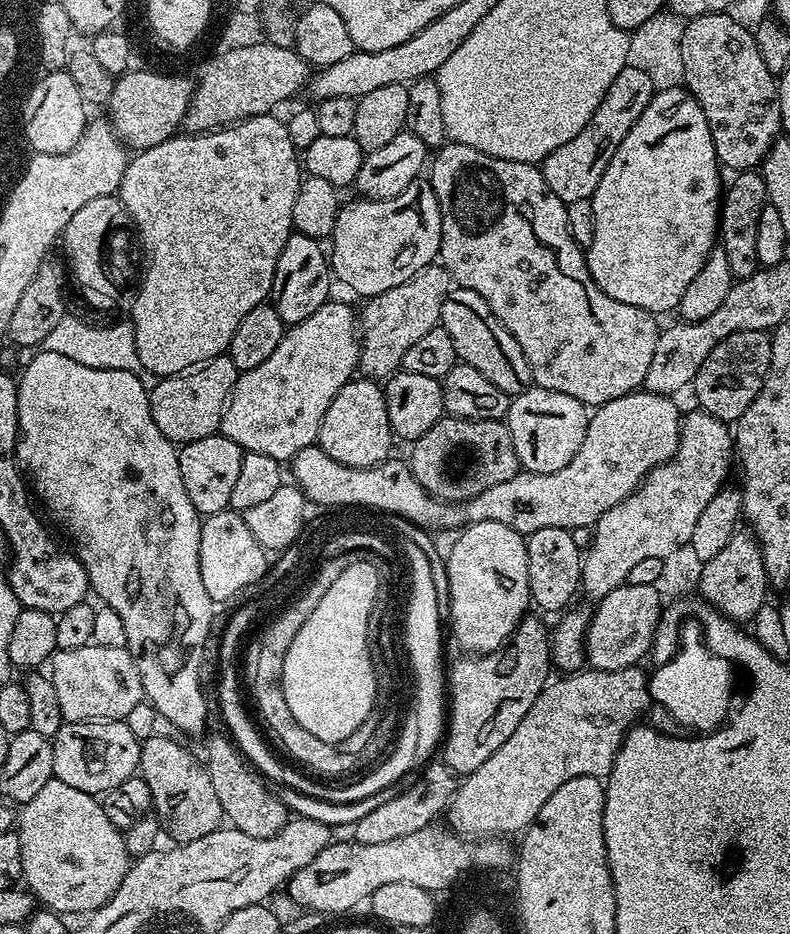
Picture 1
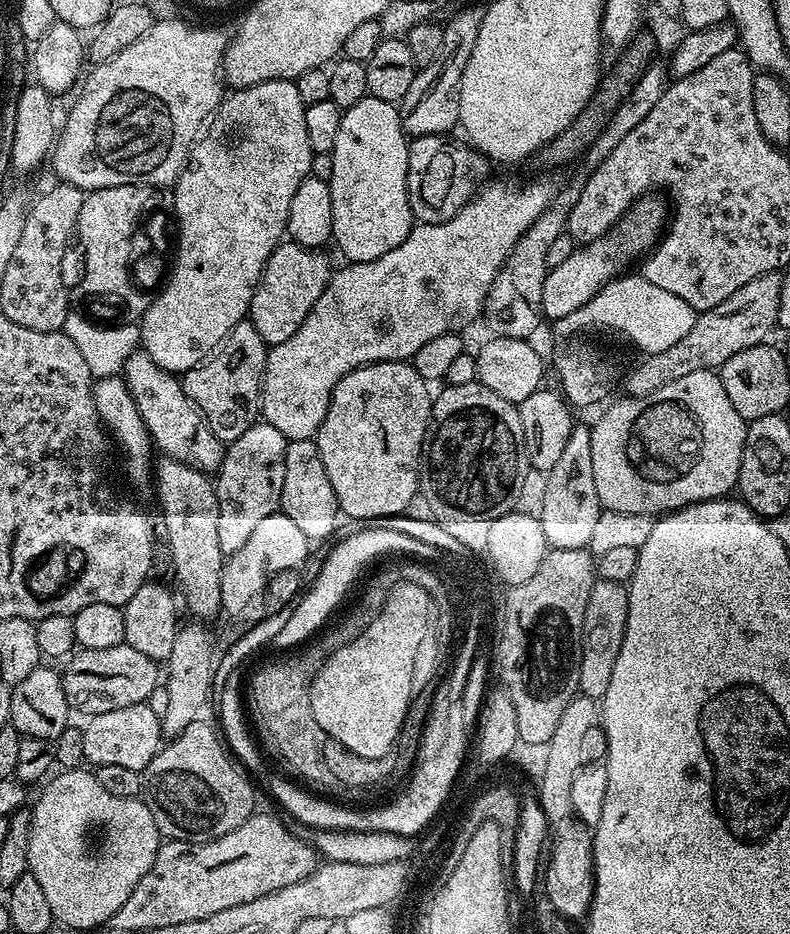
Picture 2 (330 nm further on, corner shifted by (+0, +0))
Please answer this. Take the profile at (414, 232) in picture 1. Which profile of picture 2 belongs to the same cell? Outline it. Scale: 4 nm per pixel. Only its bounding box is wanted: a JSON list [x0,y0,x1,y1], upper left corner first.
[327,95,414,264]

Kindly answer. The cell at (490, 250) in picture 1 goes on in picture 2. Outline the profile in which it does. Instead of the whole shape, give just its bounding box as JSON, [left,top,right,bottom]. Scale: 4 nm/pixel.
[408,136,489,224]

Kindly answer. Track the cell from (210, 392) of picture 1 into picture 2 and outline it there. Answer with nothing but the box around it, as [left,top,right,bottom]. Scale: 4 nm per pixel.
[183,318,269,442]

